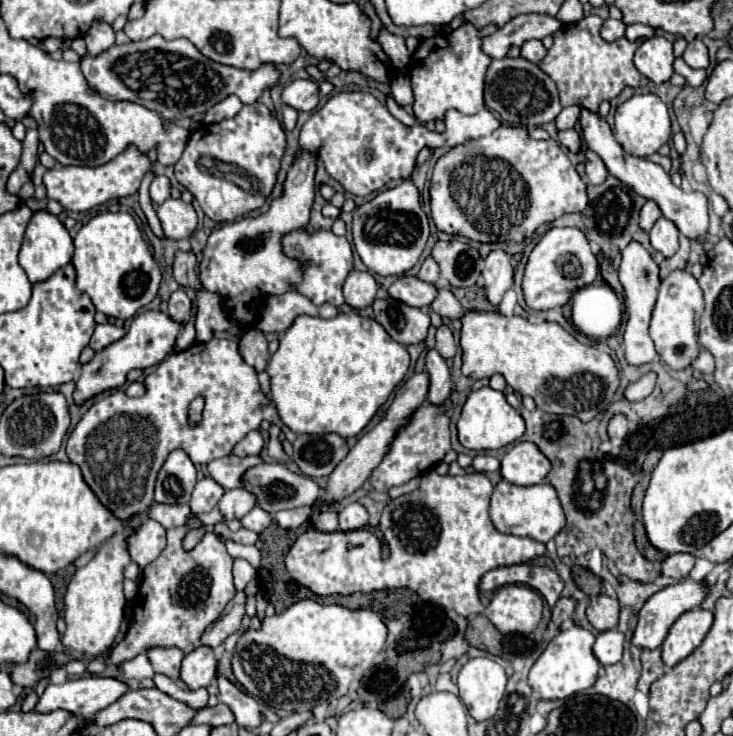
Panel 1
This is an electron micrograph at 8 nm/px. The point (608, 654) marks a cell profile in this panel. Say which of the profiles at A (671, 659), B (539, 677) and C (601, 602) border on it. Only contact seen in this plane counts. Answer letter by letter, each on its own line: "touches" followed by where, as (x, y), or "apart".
A: apart
B: touches (594, 653)
C: touches (608, 629)

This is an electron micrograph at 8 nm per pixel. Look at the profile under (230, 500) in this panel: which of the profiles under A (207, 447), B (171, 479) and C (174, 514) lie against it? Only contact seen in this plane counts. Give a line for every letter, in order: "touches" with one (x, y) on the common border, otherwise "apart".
A: apart
B: apart
C: apart

